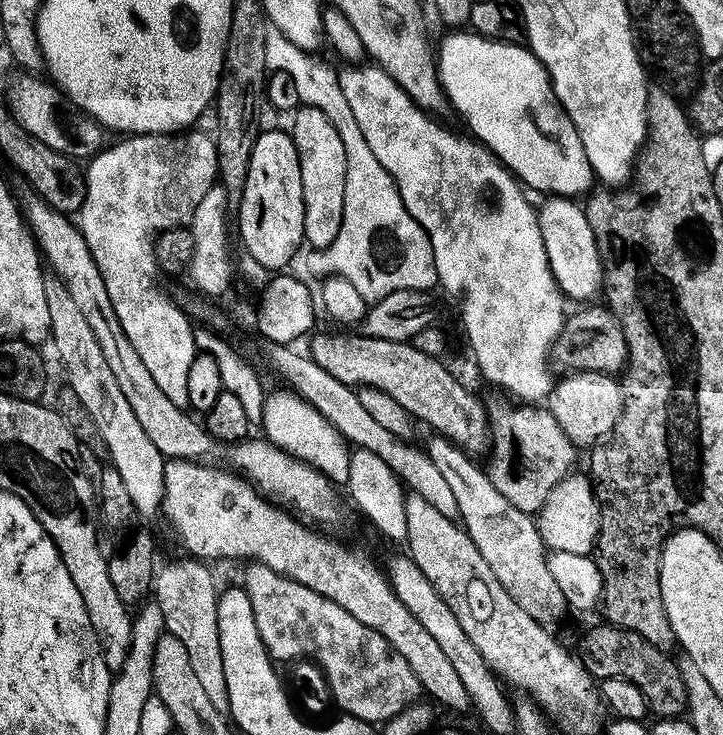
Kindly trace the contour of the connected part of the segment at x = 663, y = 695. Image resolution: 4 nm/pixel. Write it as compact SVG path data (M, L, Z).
M600 622L580 640L578 659L588 675L597 681L606 678L626 678L626 682L634 682L638 690L648 699L648 711L656 718L680 718L687 713L686 682L682 682L679 663L667 652L658 650L658 646L650 646L642 634L634 634L634 630L619 628L607 622Z

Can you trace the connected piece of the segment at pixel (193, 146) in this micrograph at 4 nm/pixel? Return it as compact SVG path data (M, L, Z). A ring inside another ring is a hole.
M196 130L173 134L135 133L102 148L87 163L83 206L78 213L79 230L102 274L102 282L106 282L110 306L114 306L114 314L118 314L118 322L126 338L130 338L130 346L138 350L138 358L142 358L146 370L150 370L154 382L158 382L162 394L181 406L188 404L186 382L190 378L190 366L198 354L191 337L194 324L184 317L183 310L162 289L157 288L156 274L159 275L160 269L154 247L158 234L191 225L203 195L219 177L215 139L209 133L192 131Z

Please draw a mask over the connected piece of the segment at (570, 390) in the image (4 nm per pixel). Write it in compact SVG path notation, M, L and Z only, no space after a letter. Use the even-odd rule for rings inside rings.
M569 371L553 383L552 390L546 397L546 407L554 414L558 426L562 426L564 433L573 437L577 445L595 446L612 435L612 428L624 412L624 391L620 388L619 379L607 372Z

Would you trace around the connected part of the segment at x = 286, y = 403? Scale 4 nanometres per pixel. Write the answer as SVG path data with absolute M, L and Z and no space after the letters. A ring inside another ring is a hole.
M291 390L269 391L264 397L263 435L269 444L302 460L337 486L347 485L350 470L350 448L338 429L314 408Z

